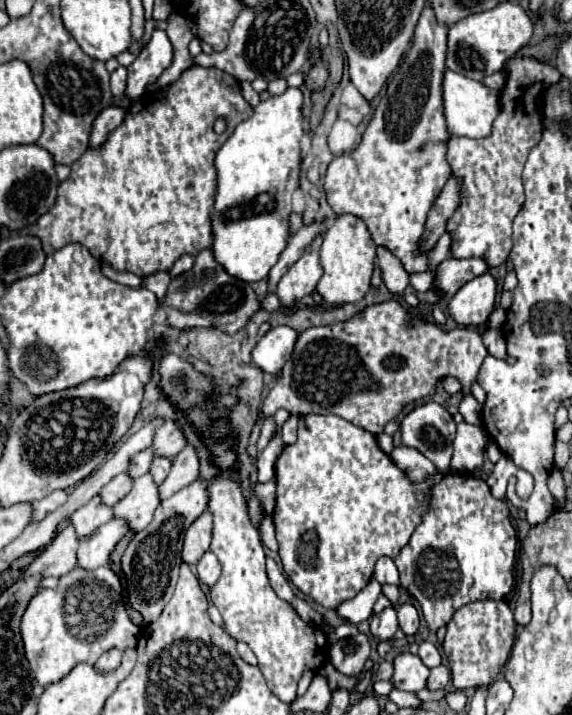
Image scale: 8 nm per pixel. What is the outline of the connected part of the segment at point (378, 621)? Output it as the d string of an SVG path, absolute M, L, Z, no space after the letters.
M387 606L383 612L373 614L369 618L369 622L371 622L371 634L379 640L391 640L393 634L397 632L397 628L399 628L397 614L395 614L393 606Z

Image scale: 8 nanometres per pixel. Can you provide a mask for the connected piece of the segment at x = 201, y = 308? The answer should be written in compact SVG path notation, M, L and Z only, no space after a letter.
M203 250L195 256L195 264L191 270L175 276L167 288L165 298L159 302L159 306L167 312L167 324L177 330L185 328L219 328L225 334L235 334L241 330L251 316L265 308L267 312L279 310L279 300L275 294L267 294L263 300L257 300L257 294L253 292L251 284L243 284L241 280L235 280L233 276L227 276L219 264L215 264L215 258L211 256L211 250Z

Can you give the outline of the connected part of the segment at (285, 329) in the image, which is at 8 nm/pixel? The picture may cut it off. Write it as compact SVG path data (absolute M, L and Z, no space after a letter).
M277 326L271 328L253 348L251 360L253 364L267 372L267 374L277 374L285 366L285 362L291 358L293 346L297 340L297 332L291 330L289 326Z

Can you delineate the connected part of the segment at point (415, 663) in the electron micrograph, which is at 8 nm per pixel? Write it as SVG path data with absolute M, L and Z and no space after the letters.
M403 652L393 658L393 688L405 692L419 692L425 688L429 676L429 668L413 654Z

